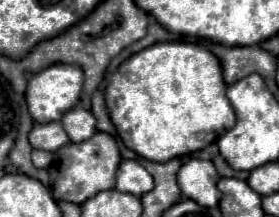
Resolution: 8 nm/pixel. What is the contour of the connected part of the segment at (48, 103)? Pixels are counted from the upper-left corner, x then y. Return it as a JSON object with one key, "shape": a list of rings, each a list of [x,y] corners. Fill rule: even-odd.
{"shape":[[[53,64],[37,72],[27,86],[29,114],[37,124],[59,122],[79,104],[83,72],[79,66]]]}

